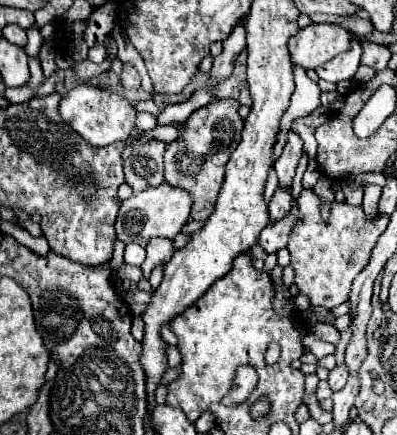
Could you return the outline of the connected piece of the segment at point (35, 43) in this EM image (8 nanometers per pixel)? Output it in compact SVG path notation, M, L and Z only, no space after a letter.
M33 25L31 29L27 29L27 37L29 37L29 43L25 47L27 55L33 57L33 59L39 59L39 49L41 49L41 43L43 43L43 39L39 35L39 27Z

